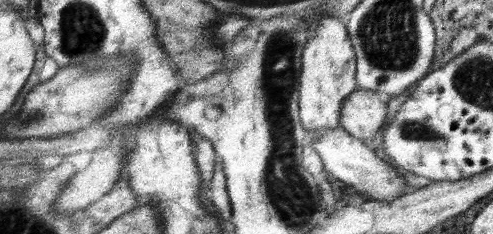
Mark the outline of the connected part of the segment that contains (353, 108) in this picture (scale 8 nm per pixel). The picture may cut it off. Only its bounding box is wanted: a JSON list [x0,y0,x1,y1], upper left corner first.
[340,88,387,144]

